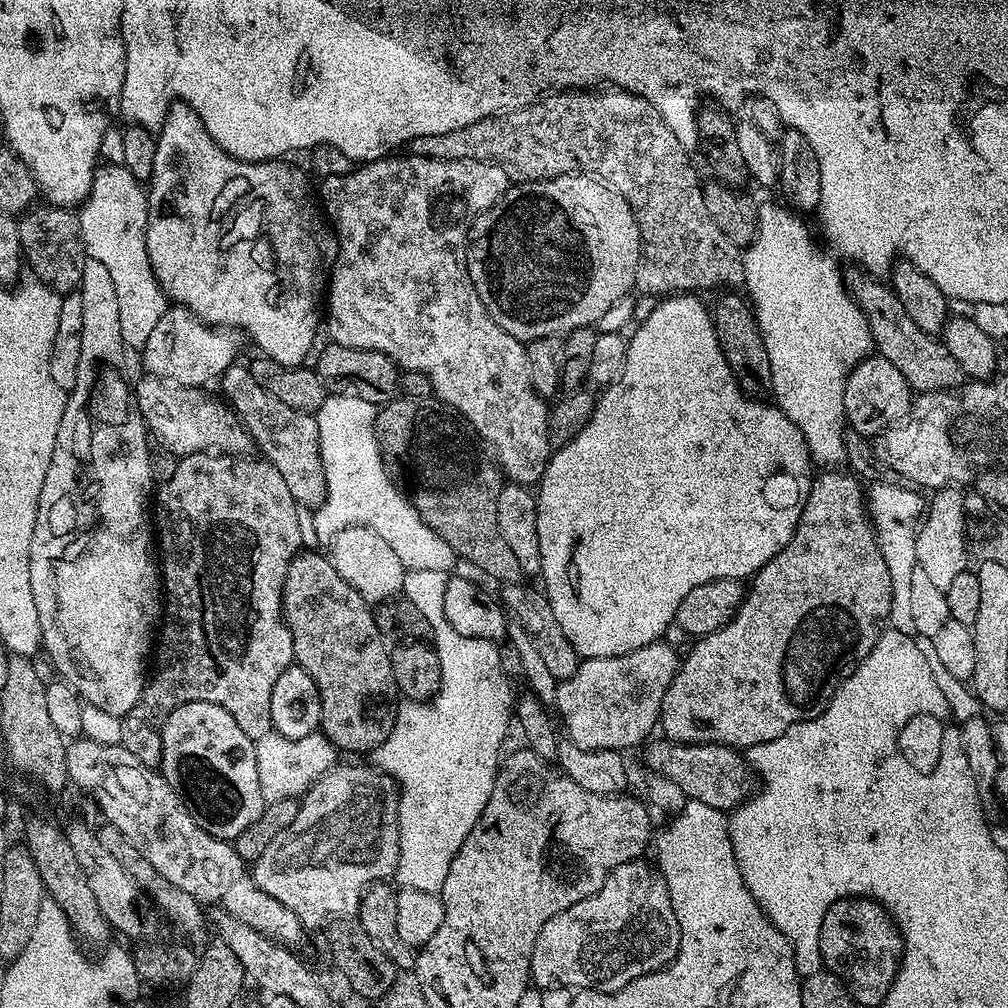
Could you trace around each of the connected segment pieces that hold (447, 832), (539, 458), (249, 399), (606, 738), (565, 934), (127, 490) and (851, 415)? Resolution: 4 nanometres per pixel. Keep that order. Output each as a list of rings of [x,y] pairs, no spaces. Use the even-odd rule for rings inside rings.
[[[414,570],[413,572],[405,571],[404,573],[403,595],[406,597],[408,603],[412,605],[413,609],[415,609],[417,613],[421,612],[421,614],[424,615],[425,620],[428,622],[429,626],[432,627],[433,634],[436,635],[436,640],[434,639],[434,647],[436,649],[436,654],[440,659],[440,690],[436,693],[434,699],[432,700],[432,702],[436,706],[436,712],[420,712],[420,716],[412,716],[412,728],[392,728],[392,733],[388,735],[388,737],[386,738],[386,742],[382,742],[379,746],[377,746],[370,756],[370,759],[373,760],[371,760],[371,763],[375,765],[375,767],[379,769],[379,771],[385,772],[387,776],[392,777],[392,779],[396,781],[396,787],[400,790],[400,813],[398,814],[398,830],[400,831],[400,841],[398,842],[398,866],[396,867],[396,875],[394,877],[395,883],[399,885],[400,888],[409,888],[410,890],[426,890],[427,892],[435,892],[437,894],[443,893],[444,891],[446,874],[450,874],[450,862],[454,862],[454,854],[458,854],[458,850],[462,846],[462,842],[466,842],[466,834],[470,834],[470,830],[474,830],[474,822],[478,822],[478,818],[482,814],[482,810],[486,810],[486,802],[490,798],[490,790],[494,786],[494,782],[496,781],[498,761],[501,759],[502,756],[502,750],[472,750],[472,748],[480,748],[480,746],[482,746],[482,744],[480,744],[482,740],[484,740],[484,742],[488,742],[488,740],[490,740],[488,736],[494,736],[494,734],[490,734],[490,730],[492,730],[494,726],[490,726],[490,724],[488,724],[488,726],[484,726],[484,728],[482,728],[482,726],[478,726],[478,722],[476,722],[476,720],[478,720],[478,716],[472,716],[472,718],[468,716],[468,718],[466,718],[466,724],[460,724],[460,714],[458,714],[460,710],[456,710],[456,706],[454,706],[454,694],[456,694],[456,686],[462,686],[462,690],[460,690],[460,692],[462,692],[464,696],[466,696],[466,694],[478,696],[478,686],[480,686],[480,684],[496,684],[496,744],[501,749],[503,749],[506,744],[506,737],[508,736],[508,723],[511,725],[514,720],[514,695],[512,696],[512,688],[510,685],[508,685],[507,678],[504,677],[504,668],[502,665],[500,665],[500,652],[498,649],[496,649],[499,647],[497,647],[497,645],[491,640],[483,640],[482,638],[474,638],[473,636],[462,635],[458,630],[454,628],[454,626],[450,626],[450,622],[446,618],[446,614],[444,613],[444,606],[442,604],[442,596],[446,594],[446,582],[448,581],[448,577],[449,573],[443,572],[442,570]]]
[[[389,154],[382,160],[370,160],[353,167],[352,171],[344,176],[323,177],[324,184],[318,188],[318,196],[322,201],[322,208],[328,211],[327,219],[332,219],[331,227],[334,229],[334,244],[336,247],[336,259],[330,268],[330,279],[326,284],[326,332],[327,339],[334,344],[350,346],[358,350],[374,350],[386,354],[401,369],[420,371],[428,376],[432,383],[435,399],[444,401],[449,408],[460,413],[466,421],[467,427],[473,433],[476,432],[488,444],[496,447],[494,453],[498,461],[498,467],[505,477],[513,484],[525,486],[539,485],[544,479],[544,472],[548,469],[548,462],[552,458],[554,445],[548,437],[549,405],[545,397],[541,396],[534,388],[532,382],[532,366],[529,363],[529,349],[525,341],[514,338],[490,318],[486,306],[482,306],[482,298],[478,298],[478,290],[468,277],[468,230],[470,221],[485,212],[487,208],[499,200],[503,192],[508,191],[510,181],[507,174],[497,164],[490,164],[482,160],[435,160],[433,156],[418,156],[407,154]]]
[[[235,362],[219,377],[219,391],[223,399],[230,402],[241,424],[248,429],[255,447],[261,448],[263,459],[273,464],[286,481],[286,487],[295,498],[297,505],[304,504],[309,510],[315,510],[324,502],[324,495],[328,493],[326,478],[324,477],[324,463],[320,457],[320,439],[316,417],[311,412],[290,410],[283,402],[274,398],[254,382],[243,363]]]
[[[653,642],[653,643],[647,644],[646,646],[642,646],[638,650],[634,650],[630,654],[622,654],[621,656],[615,656],[614,658],[584,658],[584,659],[581,659],[579,661],[579,663],[577,663],[577,665],[576,665],[576,673],[574,673],[574,675],[571,676],[571,678],[569,678],[568,680],[561,680],[556,685],[556,698],[554,701],[554,707],[556,707],[557,713],[555,712],[555,715],[558,717],[558,720],[559,720],[558,715],[560,715],[561,721],[559,720],[559,723],[562,725],[562,728],[563,728],[562,723],[564,723],[564,728],[566,731],[568,731],[568,732],[565,732],[567,739],[571,740],[572,743],[577,744],[578,746],[582,746],[586,750],[594,750],[595,752],[620,752],[621,750],[625,750],[624,748],[634,747],[635,744],[637,744],[637,746],[643,745],[645,743],[645,741],[647,741],[649,739],[649,737],[651,737],[653,735],[653,733],[651,734],[652,728],[653,728],[653,732],[654,732],[654,729],[657,727],[657,724],[658,724],[658,721],[660,718],[660,707],[662,706],[662,698],[666,694],[666,690],[670,686],[670,682],[672,681],[672,679],[674,679],[676,677],[676,671],[678,671],[680,669],[681,657],[679,655],[676,656],[675,650],[672,649],[670,645],[664,644],[664,643],[665,642]]]
[[[643,859],[631,860],[622,866],[618,866],[618,870],[614,870],[610,874],[610,878],[606,878],[606,882],[594,894],[590,894],[590,898],[582,898],[582,902],[574,902],[574,906],[570,906],[566,910],[562,910],[562,914],[554,914],[554,918],[550,918],[550,922],[546,922],[546,926],[542,926],[542,930],[538,934],[538,938],[534,942],[534,950],[532,951],[532,971],[530,980],[533,985],[536,984],[540,988],[572,988],[571,990],[615,990],[624,988],[630,982],[634,982],[638,978],[642,978],[651,972],[659,972],[661,968],[668,967],[676,956],[678,950],[678,942],[680,941],[680,931],[678,930],[678,918],[674,914],[674,906],[670,902],[670,890],[664,881],[664,875],[660,873],[659,867],[653,866],[651,863],[644,864]]]
[[[91,258],[85,259],[78,291],[82,298],[82,350],[78,358],[76,384],[72,391],[67,393],[62,422],[58,426],[58,438],[54,442],[54,454],[50,458],[50,466],[46,470],[46,482],[42,482],[42,494],[38,498],[38,518],[34,522],[34,538],[30,542],[30,590],[34,590],[34,602],[38,605],[38,622],[43,651],[45,653],[48,651],[53,664],[61,672],[59,675],[87,703],[122,718],[135,706],[140,695],[144,693],[146,683],[144,659],[147,656],[149,659],[148,643],[151,640],[153,643],[154,629],[157,627],[158,617],[162,612],[162,576],[158,571],[157,561],[154,559],[154,532],[150,527],[150,493],[154,488],[152,458],[150,447],[148,448],[150,433],[136,405],[133,385],[130,380],[128,384],[123,370],[120,369],[124,364],[126,345],[122,338],[122,326],[118,326],[118,294],[102,262]]]
[[[872,354],[848,375],[844,391],[844,419],[849,429],[861,436],[876,438],[911,413],[913,399],[913,389],[908,387],[906,378],[898,374],[898,366],[882,355]]]

